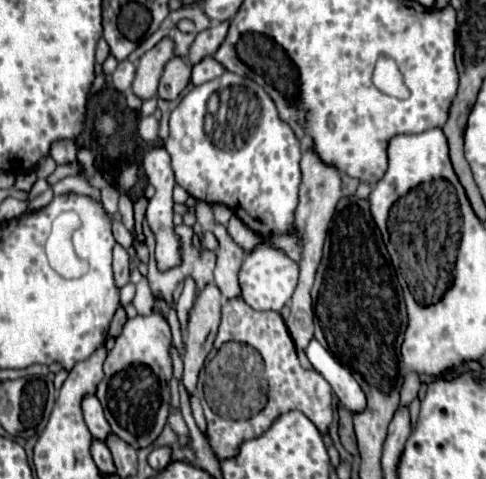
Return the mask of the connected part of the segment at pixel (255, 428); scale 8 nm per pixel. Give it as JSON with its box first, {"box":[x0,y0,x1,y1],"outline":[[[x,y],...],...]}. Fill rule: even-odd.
{"box":[204,298,332,460],"outline":[[[242,298],[226,300],[222,324],[214,348],[206,358],[204,374],[204,398],[210,406],[204,412],[208,422],[206,438],[220,460],[234,458],[244,440],[258,438],[274,420],[290,410],[300,410],[316,424],[316,428],[328,432],[332,422],[330,384],[318,372],[308,372],[300,366],[286,324],[274,310],[258,312]],[[234,374],[244,376],[236,378]]]}

